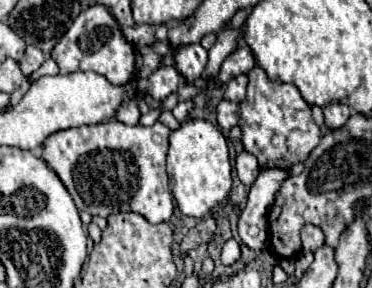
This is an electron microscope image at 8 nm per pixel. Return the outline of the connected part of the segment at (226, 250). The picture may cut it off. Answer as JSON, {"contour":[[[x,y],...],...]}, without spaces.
{"contour":[[[233,238],[227,240],[225,246],[223,246],[223,252],[221,252],[221,262],[227,264],[227,266],[231,266],[235,260],[239,260],[239,256],[241,256],[239,244],[237,244]]]}

